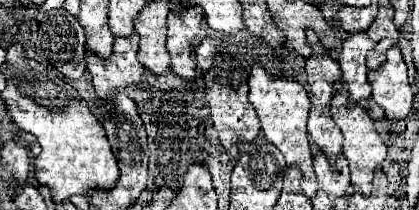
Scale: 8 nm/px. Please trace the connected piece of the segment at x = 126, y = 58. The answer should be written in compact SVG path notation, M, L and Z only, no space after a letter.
M132 32L130 36L114 40L114 52L108 60L100 60L100 56L86 50L86 68L92 76L92 84L100 98L116 90L124 90L132 84L140 84L144 66L136 58L138 52L138 36Z

